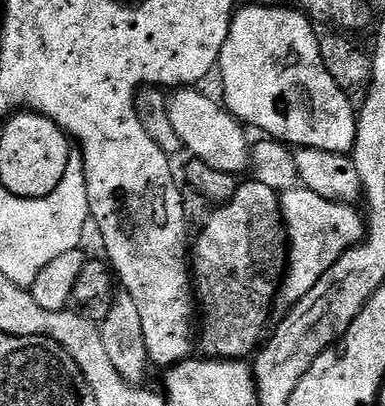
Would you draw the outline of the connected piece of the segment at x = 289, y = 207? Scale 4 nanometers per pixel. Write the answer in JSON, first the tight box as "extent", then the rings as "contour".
{"extent":[276,186,364,309],"contour":[[[301,186],[281,193],[280,207],[282,210],[282,223],[286,226],[288,237],[288,267],[280,280],[280,295],[276,304],[279,309],[289,309],[302,301],[304,294],[320,282],[323,274],[339,260],[344,253],[355,244],[359,243],[364,236],[364,220],[357,207],[341,204],[328,198],[320,198],[320,194],[312,194],[312,190]]]}

